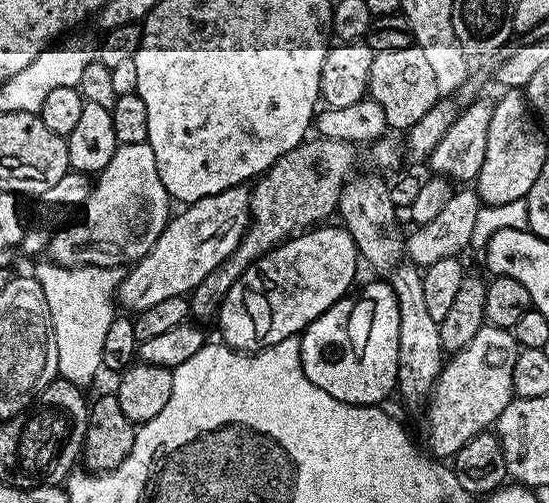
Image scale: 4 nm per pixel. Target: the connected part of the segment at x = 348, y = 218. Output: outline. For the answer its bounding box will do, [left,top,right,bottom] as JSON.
[339,174,447,403]

